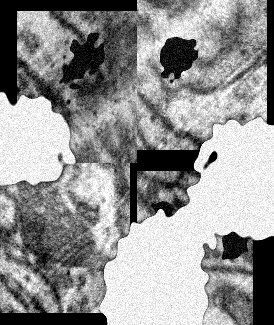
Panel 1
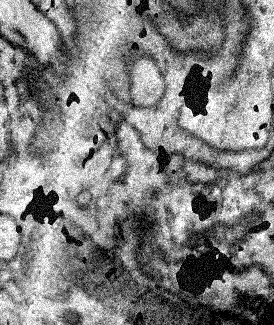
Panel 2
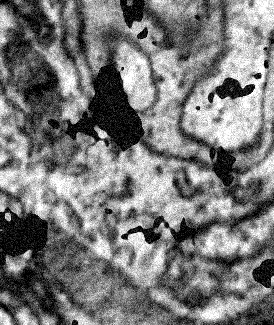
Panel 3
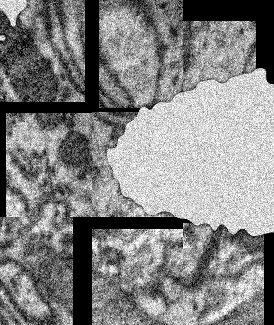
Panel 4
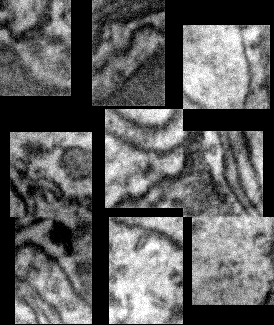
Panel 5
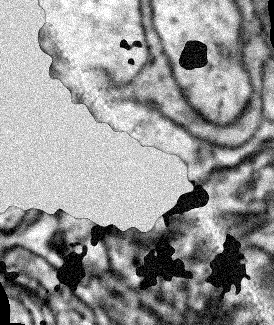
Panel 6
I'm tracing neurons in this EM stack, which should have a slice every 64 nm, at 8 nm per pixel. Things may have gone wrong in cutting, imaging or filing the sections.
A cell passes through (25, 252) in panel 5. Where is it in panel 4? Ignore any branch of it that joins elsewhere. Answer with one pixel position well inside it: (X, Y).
(22, 288)

